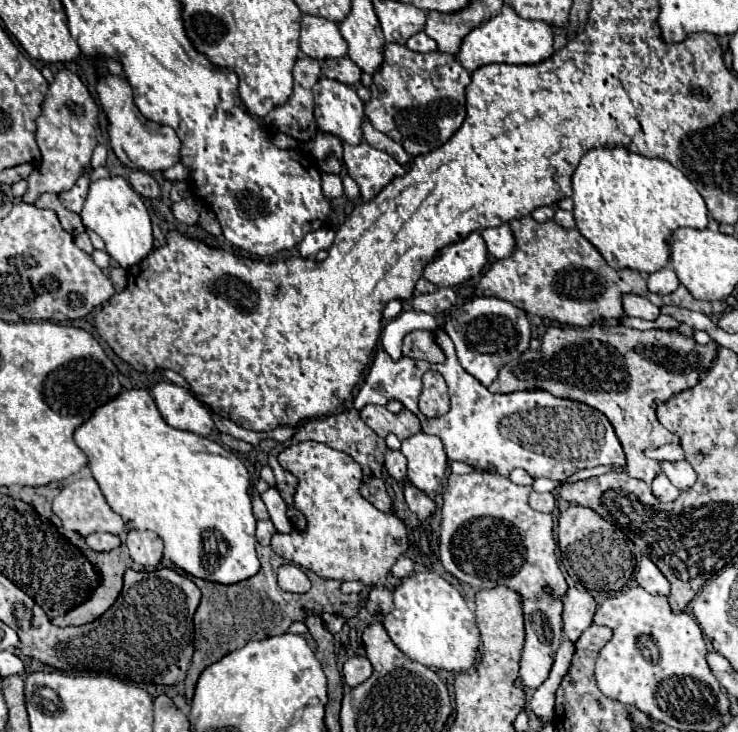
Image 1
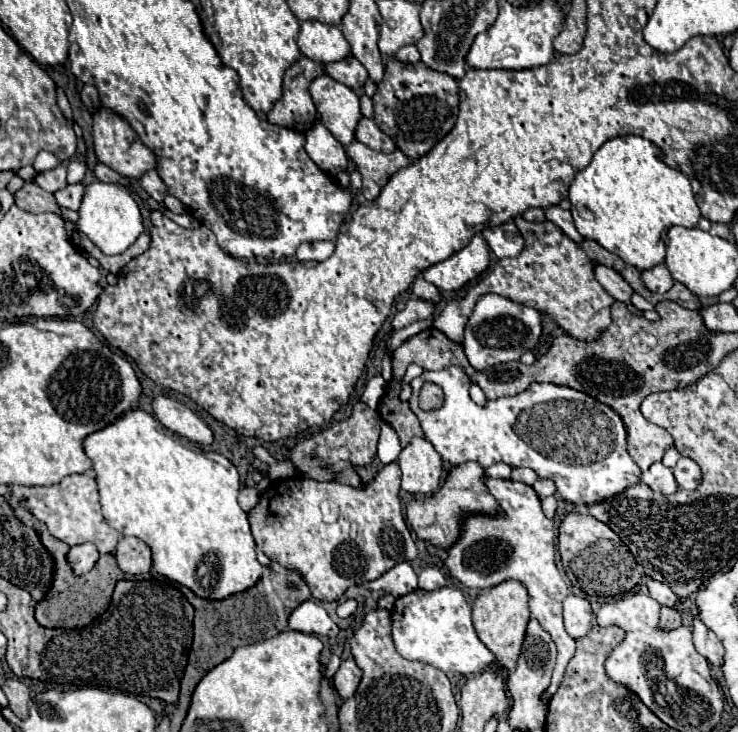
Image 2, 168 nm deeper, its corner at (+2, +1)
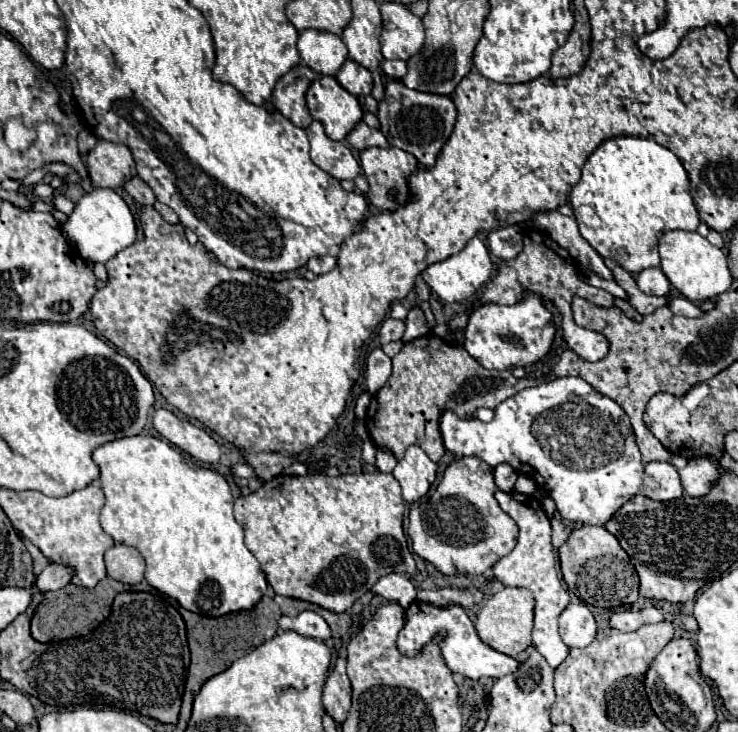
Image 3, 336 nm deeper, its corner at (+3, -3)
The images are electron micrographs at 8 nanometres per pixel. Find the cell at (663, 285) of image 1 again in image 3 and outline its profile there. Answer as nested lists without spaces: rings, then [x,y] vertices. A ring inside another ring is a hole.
[[[660,268],[642,270],[642,272],[636,276],[636,282],[638,282],[638,288],[640,288],[644,294],[666,296],[666,294],[670,292],[670,282],[668,282],[668,278],[664,276],[664,272],[662,272]]]

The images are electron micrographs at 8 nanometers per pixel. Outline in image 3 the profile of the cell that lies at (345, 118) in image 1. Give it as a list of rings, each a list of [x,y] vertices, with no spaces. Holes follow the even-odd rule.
[[[318,76],[306,92],[306,102],[312,118],[324,126],[332,140],[344,140],[362,120],[358,98],[346,92],[334,76]]]

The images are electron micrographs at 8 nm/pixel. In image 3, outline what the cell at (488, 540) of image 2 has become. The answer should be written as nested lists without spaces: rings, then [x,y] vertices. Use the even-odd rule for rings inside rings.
[[[496,492],[496,500],[502,506],[504,512],[508,512],[514,522],[520,528],[520,536],[518,536],[518,544],[516,548],[498,560],[498,564],[494,566],[494,578],[504,582],[506,586],[522,586],[532,590],[534,598],[536,598],[536,610],[534,610],[534,632],[532,632],[532,644],[536,646],[536,650],[546,658],[546,662],[556,668],[560,666],[570,648],[562,642],[560,634],[558,634],[558,616],[562,614],[562,610],[570,604],[570,594],[568,594],[568,586],[564,582],[560,582],[558,572],[556,572],[556,560],[554,560],[554,548],[550,544],[550,520],[546,518],[544,512],[534,510],[532,506],[526,506],[522,502],[518,502],[514,498],[512,492]]]

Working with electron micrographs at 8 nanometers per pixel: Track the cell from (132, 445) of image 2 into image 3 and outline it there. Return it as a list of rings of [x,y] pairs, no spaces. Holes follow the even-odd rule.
[[[132,436],[108,442],[92,454],[100,466],[106,504],[100,512],[102,528],[114,542],[140,550],[146,560],[146,582],[158,592],[174,598],[182,608],[220,618],[224,614],[254,608],[266,590],[266,578],[258,568],[258,560],[244,544],[244,530],[232,516],[232,494],[228,482],[214,470],[194,466],[188,456],[162,438]]]

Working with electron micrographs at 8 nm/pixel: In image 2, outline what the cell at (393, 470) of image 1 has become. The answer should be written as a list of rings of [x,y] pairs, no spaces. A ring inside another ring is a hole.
[[[397,462],[384,466],[371,483],[361,488],[351,488],[335,480],[318,482],[307,477],[275,480],[261,494],[259,504],[249,512],[255,544],[269,560],[299,570],[309,584],[313,598],[323,602],[337,600],[349,586],[375,580],[397,562],[409,562],[417,556],[417,546],[401,516],[401,502],[397,496],[400,487],[401,470]]]

